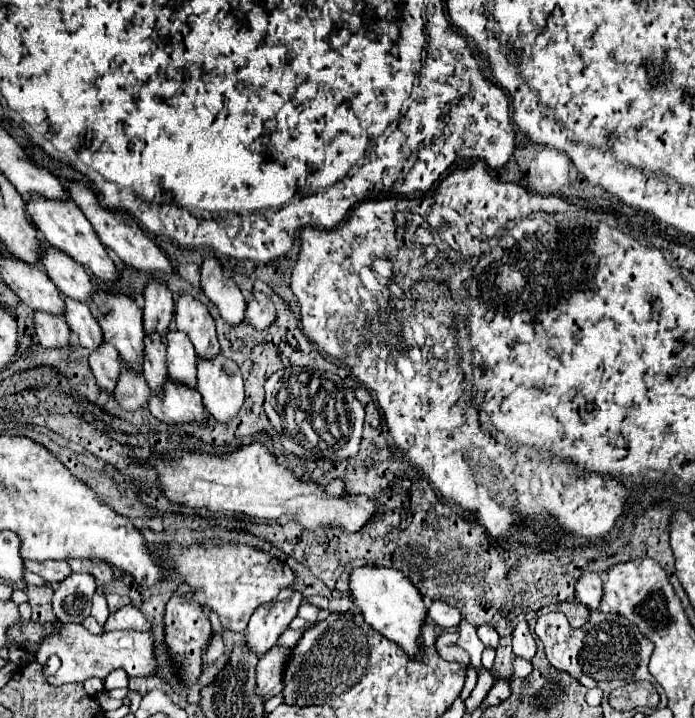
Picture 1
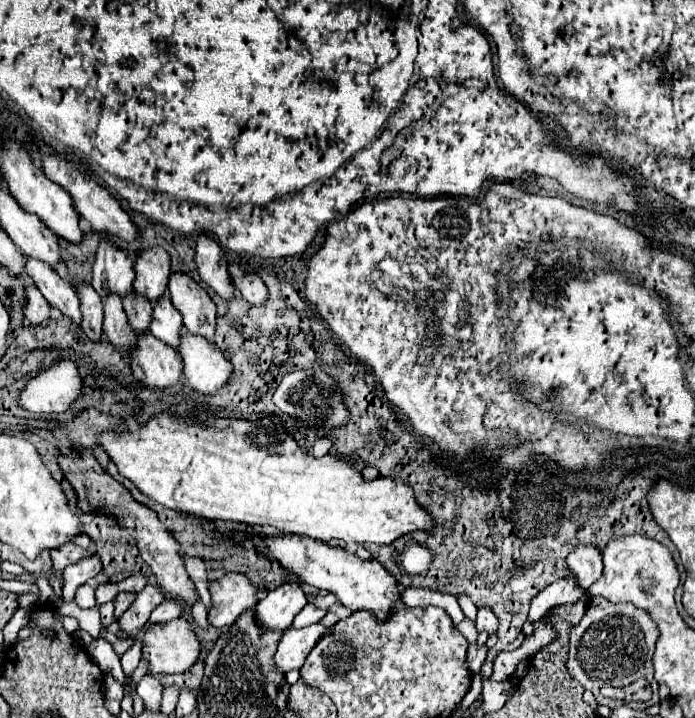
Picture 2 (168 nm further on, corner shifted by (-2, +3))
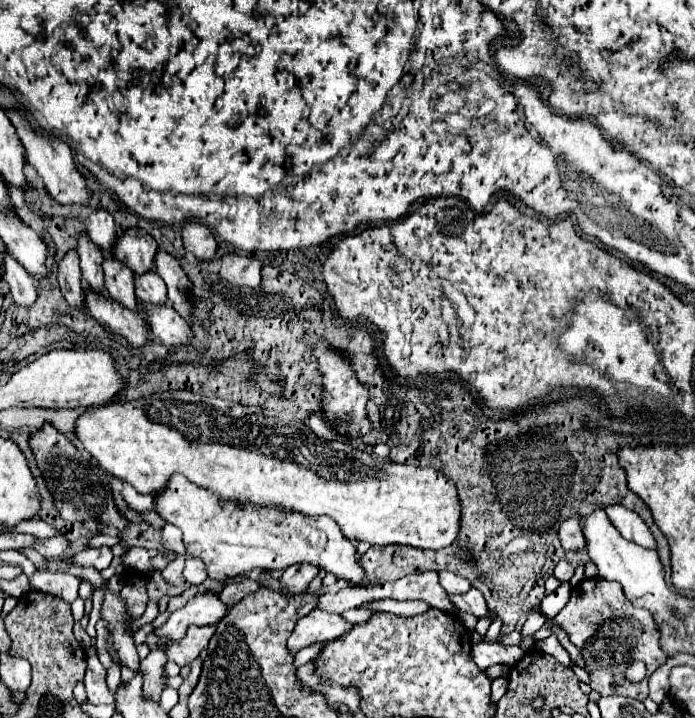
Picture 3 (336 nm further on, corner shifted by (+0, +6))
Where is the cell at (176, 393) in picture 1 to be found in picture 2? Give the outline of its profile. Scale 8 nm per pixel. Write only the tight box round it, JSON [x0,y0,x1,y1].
[129,333,185,389]

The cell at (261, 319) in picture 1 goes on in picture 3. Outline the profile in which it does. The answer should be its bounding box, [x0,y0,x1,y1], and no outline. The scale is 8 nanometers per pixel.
[221,254,261,286]

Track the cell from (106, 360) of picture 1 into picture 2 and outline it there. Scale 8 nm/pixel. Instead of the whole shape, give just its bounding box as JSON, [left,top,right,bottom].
[77,285,103,343]

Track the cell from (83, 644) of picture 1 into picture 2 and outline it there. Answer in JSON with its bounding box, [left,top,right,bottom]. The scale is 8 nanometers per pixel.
[143,619,201,675]

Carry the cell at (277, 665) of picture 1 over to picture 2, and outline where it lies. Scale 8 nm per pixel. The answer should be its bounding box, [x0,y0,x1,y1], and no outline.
[273,623,329,675]

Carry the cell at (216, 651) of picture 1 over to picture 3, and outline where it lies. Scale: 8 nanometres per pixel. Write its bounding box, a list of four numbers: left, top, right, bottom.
[161,556,185,586]

